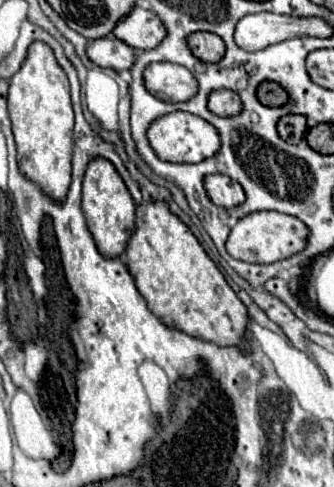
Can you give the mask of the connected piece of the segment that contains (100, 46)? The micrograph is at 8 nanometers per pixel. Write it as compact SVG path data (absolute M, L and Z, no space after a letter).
M112 35L90 41L86 53L94 65L110 67L114 71L130 69L130 65L134 65L134 57L136 57L136 49L132 49L124 41L118 41L118 37L112 37Z

